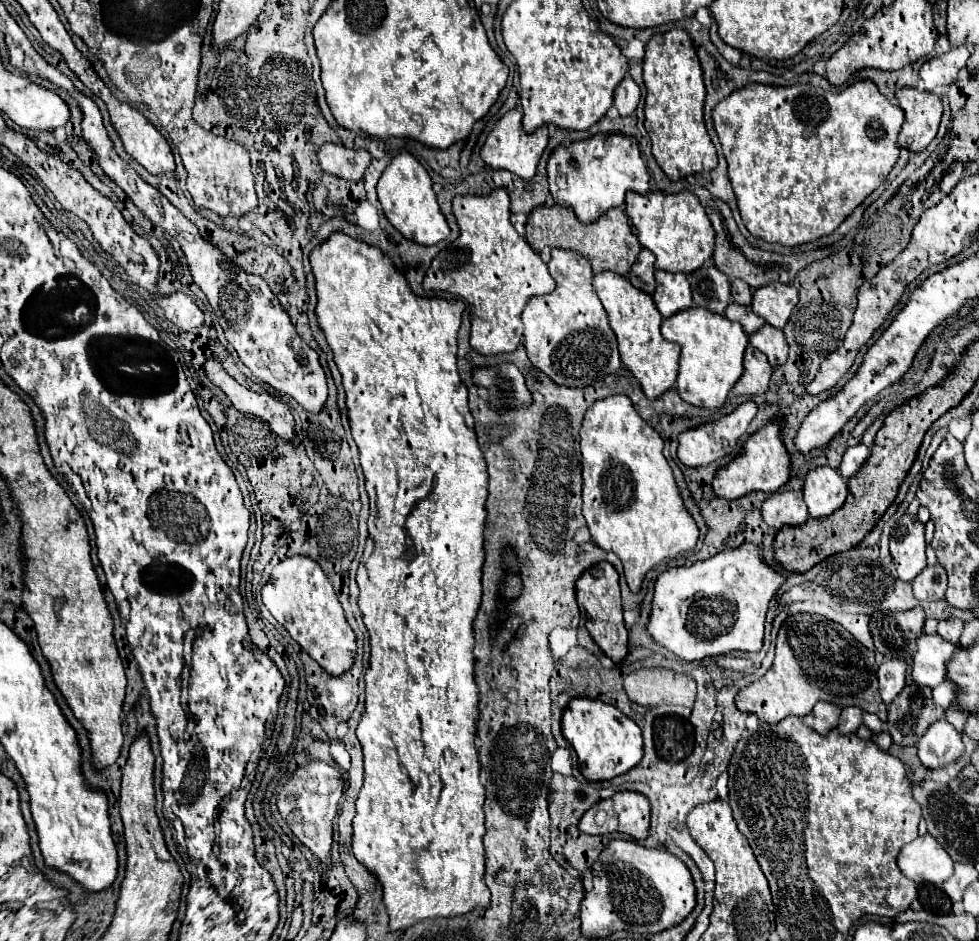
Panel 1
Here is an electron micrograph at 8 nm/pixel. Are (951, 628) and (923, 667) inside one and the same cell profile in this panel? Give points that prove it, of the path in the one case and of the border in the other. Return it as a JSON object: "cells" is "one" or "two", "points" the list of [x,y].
{"cells":"two","points":[[937,634],[940,637],[942,637],[942,639],[945,639],[950,643],[959,644]]}

